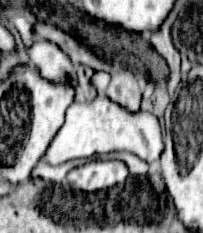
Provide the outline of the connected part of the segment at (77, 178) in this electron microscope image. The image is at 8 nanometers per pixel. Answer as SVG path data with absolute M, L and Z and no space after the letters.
M90 161L68 173L72 187L78 187L86 193L100 191L124 183L128 177L128 167L124 161Z

